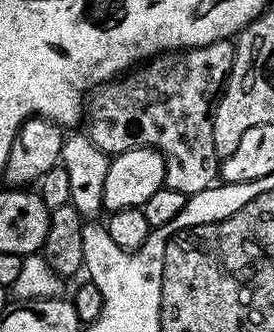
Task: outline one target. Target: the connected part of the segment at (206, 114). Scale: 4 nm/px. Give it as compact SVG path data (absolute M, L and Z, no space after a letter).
M222 38L213 44L194 46L188 50L172 50L165 54L157 54L154 58L126 71L122 76L113 78L109 82L104 82L103 85L97 86L91 91L85 102L85 133L91 137L93 144L97 144L97 148L101 148L101 152L105 152L108 156L114 156L121 152L129 152L138 146L152 146L154 150L161 152L161 156L165 160L166 186L173 188L173 192L181 192L188 196L197 192L205 192L220 181L219 164L221 159L217 148L213 148L213 120L217 112L219 97L223 95L223 87L227 84L227 77L231 75L234 59L235 43L229 38Z

